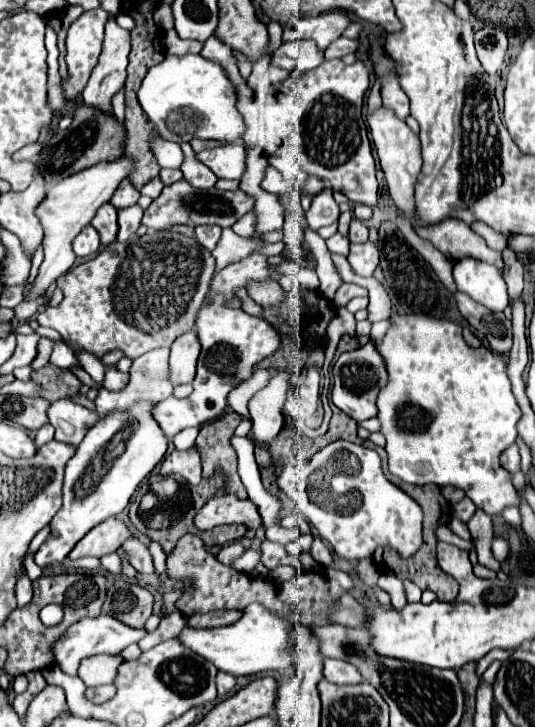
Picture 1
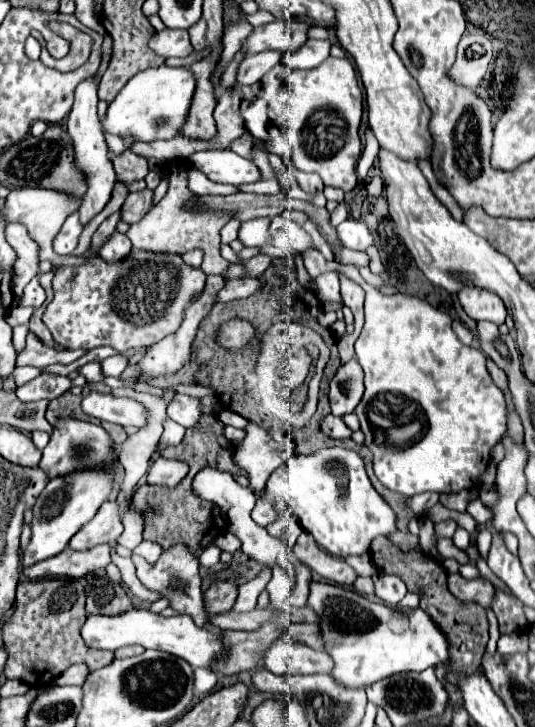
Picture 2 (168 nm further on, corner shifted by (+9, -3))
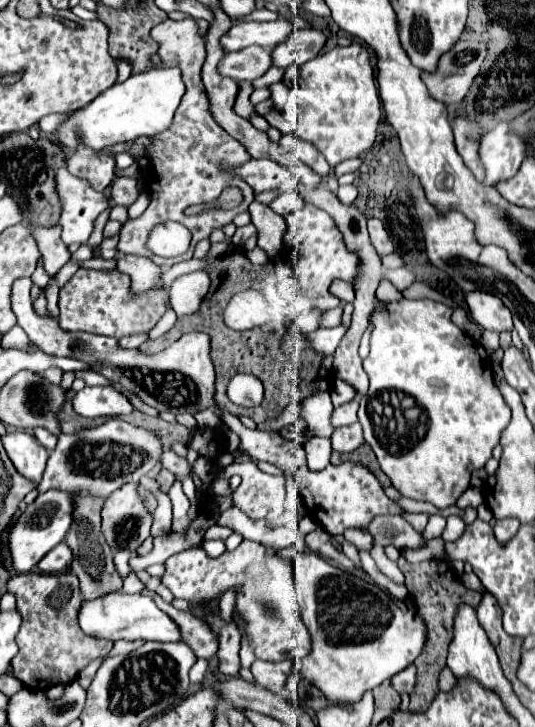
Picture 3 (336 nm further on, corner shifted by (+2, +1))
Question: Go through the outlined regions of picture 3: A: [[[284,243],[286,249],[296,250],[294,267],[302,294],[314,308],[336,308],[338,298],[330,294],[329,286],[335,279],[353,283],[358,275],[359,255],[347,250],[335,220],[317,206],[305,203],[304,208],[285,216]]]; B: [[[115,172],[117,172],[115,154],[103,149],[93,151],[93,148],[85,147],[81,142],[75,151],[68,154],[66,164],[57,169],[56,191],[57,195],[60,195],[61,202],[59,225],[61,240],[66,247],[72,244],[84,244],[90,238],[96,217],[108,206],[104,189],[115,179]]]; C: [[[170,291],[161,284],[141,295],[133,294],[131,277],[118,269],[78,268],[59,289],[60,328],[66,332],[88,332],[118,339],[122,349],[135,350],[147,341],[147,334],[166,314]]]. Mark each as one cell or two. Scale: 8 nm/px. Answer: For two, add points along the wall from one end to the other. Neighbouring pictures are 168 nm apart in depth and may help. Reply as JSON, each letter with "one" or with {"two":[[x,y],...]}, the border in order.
{"A":"one","B":{"two":[[65,164],[65,167],[74,175],[84,179],[97,191],[103,193]]},"C":{"two":[[146,335],[142,333],[123,336],[118,339]]}}

